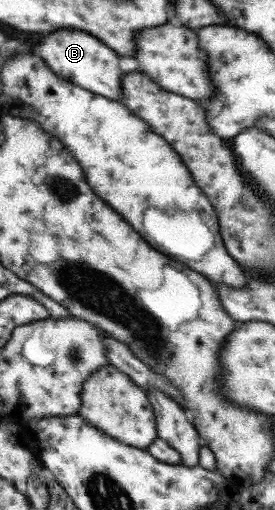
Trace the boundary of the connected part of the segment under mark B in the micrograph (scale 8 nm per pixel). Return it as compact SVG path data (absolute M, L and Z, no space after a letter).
M57 30L45 36L36 49L46 60L46 64L60 77L95 94L122 102L121 76L125 73L119 66L119 54L111 50L107 44L103 44L99 38L81 30Z

